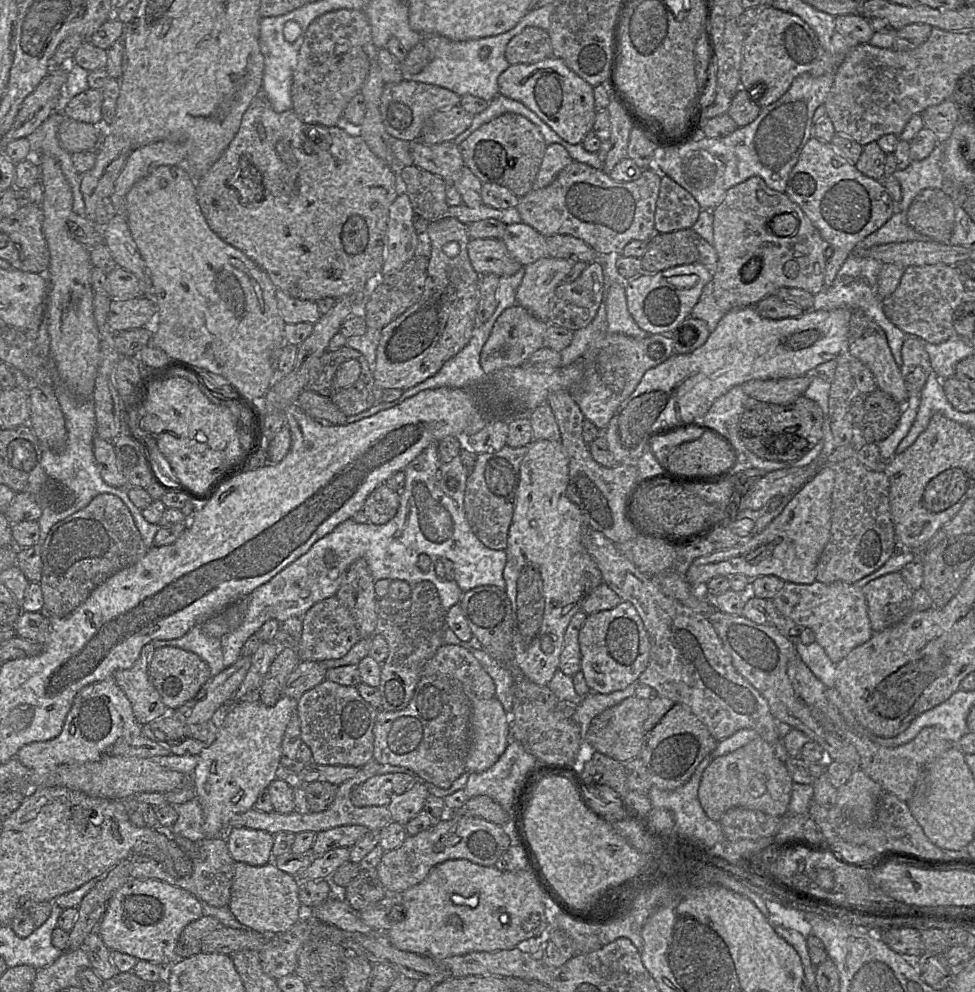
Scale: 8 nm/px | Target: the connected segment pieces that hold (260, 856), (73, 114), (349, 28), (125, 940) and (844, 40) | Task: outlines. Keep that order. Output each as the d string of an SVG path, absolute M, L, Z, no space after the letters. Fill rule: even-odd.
M227 825L220 837L225 840L230 856L236 862L254 866L274 863L271 854L273 835L266 828Z
M90 88L76 95L66 107L66 118L94 125L104 124L103 93L101 89Z
M341 8L338 10L332 10L324 13L323 15L312 21L306 31L304 32L304 41L298 52L298 59L293 71L292 84L291 84L291 99L292 110L307 123L321 123L325 125L338 125L343 128L361 128L361 135L370 133L373 126L382 125L380 119L380 99L383 88L388 84L395 84L387 82L384 84L382 81L382 72L378 63L378 51L379 48L373 43L371 26L366 13L362 9L348 9ZM358 94L363 94L366 97L366 110L364 115L364 122L360 125L352 125L349 121L343 118L343 112L348 103Z
M130 877L107 902L98 932L110 951L116 950L156 964L171 966L183 929L205 914L205 905L186 889L157 878Z
M860 14L835 16L835 33L832 45L837 52L848 52L860 44L870 44L875 33L871 22Z

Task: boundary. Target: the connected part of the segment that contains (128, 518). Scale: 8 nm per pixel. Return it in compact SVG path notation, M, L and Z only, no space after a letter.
M99 494L85 508L55 523L40 546L45 612L55 617L72 613L99 584L120 571L139 546L139 522L114 494Z

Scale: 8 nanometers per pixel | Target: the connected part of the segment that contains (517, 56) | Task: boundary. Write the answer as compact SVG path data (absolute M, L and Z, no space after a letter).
M537 27L523 29L511 38L505 48L505 58L510 64L532 64L552 56L548 30Z

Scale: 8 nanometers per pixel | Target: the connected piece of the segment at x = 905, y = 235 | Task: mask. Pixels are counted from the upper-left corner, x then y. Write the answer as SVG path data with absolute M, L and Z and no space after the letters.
M900 211L894 214L883 227L869 235L864 240L864 245L878 246L896 242L927 240L927 237L916 232L909 225L906 211Z

